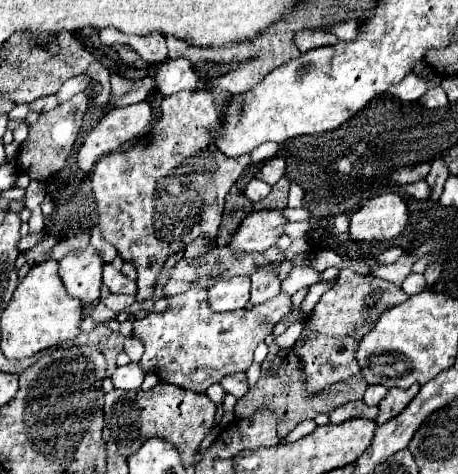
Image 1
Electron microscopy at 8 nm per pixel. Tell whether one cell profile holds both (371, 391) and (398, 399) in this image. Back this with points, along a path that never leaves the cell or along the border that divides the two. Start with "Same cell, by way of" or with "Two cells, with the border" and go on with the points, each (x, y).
Two cells, with the border (378, 407), (378, 404), (380, 404), (380, 402), (386, 397), (386, 394), (388, 393), (389, 389)

